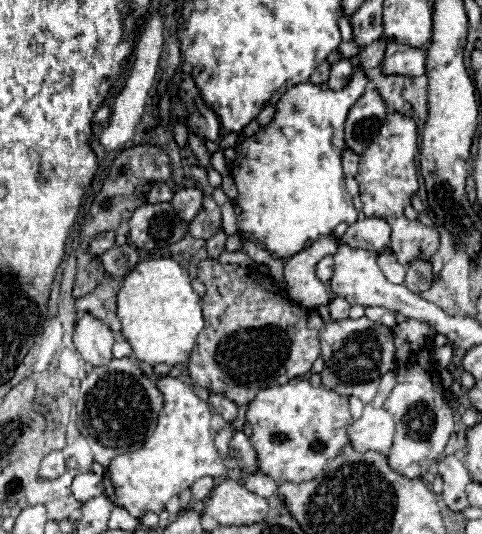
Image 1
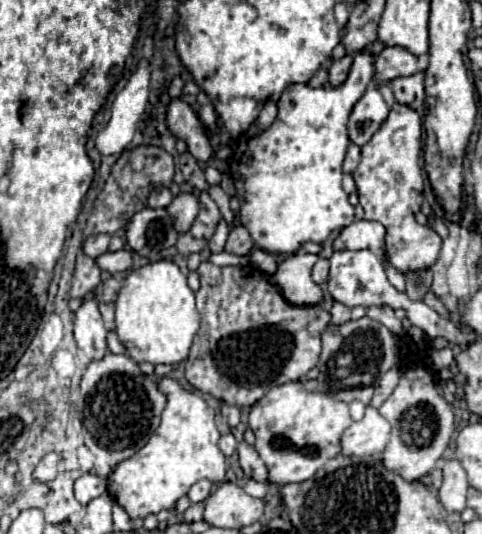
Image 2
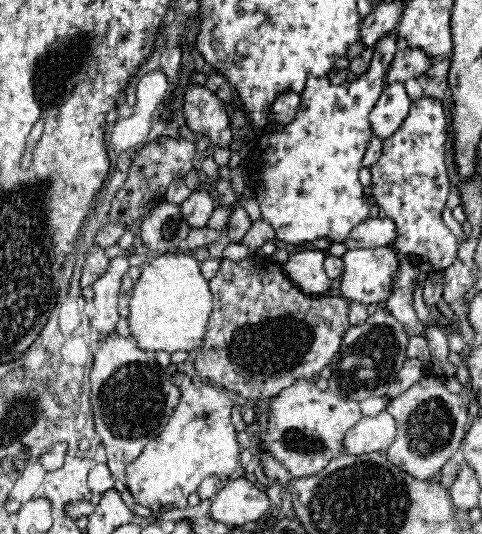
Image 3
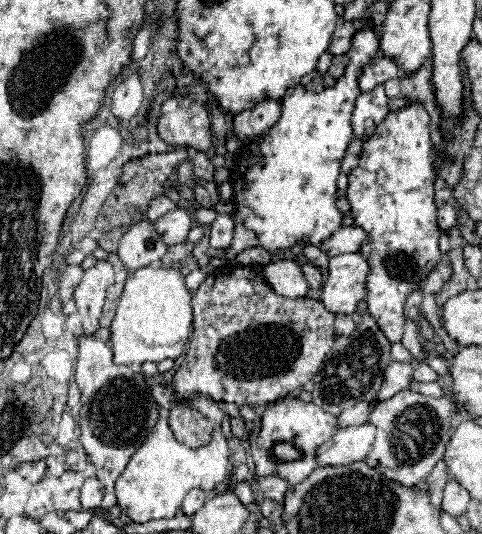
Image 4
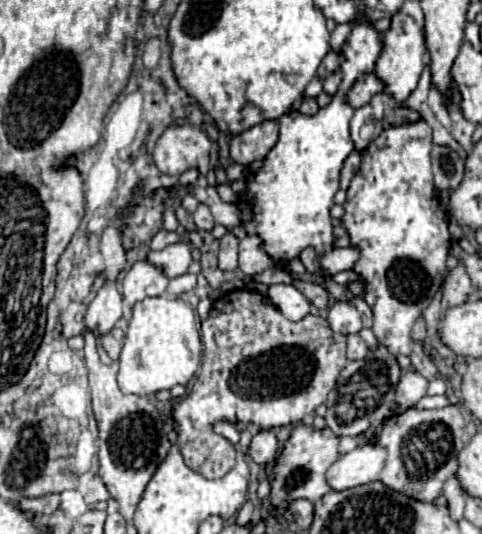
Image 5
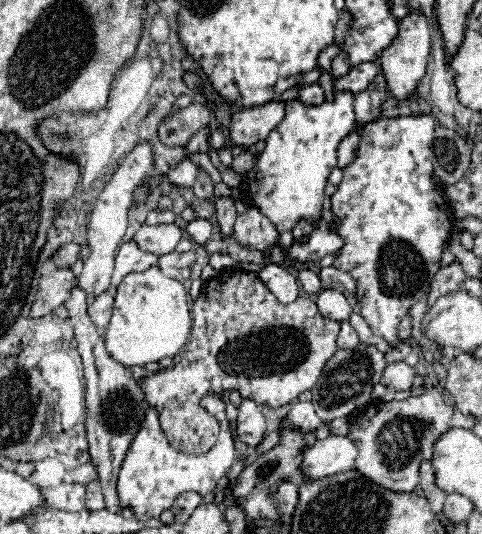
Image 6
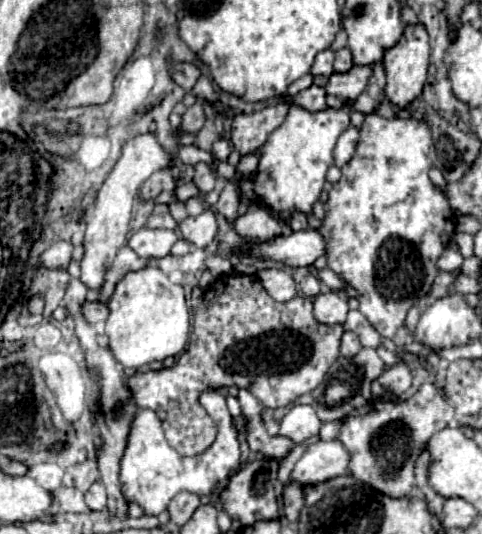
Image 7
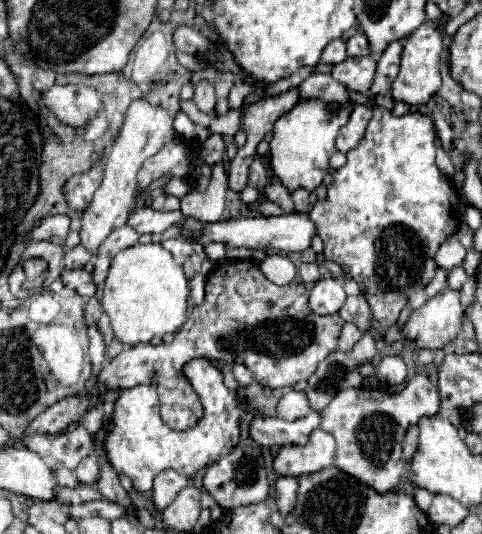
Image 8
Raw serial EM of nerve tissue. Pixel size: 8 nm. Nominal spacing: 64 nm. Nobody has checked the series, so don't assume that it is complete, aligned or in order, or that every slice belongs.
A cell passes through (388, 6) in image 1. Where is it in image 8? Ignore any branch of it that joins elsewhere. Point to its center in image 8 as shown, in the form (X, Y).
(419, 79)

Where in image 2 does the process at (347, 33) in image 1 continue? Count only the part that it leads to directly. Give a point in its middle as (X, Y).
(342, 13)

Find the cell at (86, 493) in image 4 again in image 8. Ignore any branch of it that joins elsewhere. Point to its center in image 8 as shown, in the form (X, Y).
(87, 471)

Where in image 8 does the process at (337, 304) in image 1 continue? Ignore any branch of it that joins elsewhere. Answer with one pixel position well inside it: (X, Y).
(350, 335)

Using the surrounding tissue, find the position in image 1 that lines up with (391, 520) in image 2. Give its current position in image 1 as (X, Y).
(391, 520)

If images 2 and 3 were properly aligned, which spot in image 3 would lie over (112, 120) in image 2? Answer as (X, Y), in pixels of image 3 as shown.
(133, 109)

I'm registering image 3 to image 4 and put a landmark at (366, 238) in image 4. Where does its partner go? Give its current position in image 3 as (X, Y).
(384, 233)

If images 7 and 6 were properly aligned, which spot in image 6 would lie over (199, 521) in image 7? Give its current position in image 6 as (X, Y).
(199, 521)

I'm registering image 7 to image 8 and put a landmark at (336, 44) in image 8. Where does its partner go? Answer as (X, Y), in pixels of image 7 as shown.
(322, 58)

